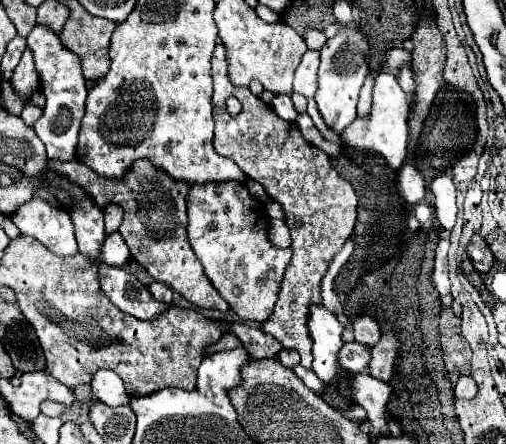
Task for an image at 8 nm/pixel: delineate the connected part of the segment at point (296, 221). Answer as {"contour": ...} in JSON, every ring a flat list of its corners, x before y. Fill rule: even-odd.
{"contour":[[216,44,214,54,212,54,212,78,214,78,214,96,212,96,212,104,214,104,214,122,216,122,216,132,214,132,214,150,220,156,226,156,230,160,234,160,248,178,260,182,268,196,276,202,282,204,284,214,286,214,286,224,290,228,292,234,292,262,286,268,284,280,282,280,282,288,280,288,280,296,278,302,274,306,272,316,262,324,262,330,272,334,284,348,294,348,300,356,302,356,302,366,306,370,312,370,312,336,308,336,308,316,310,316,310,306,312,304,322,304,322,296,320,296,320,286,322,286,322,278,332,262,332,258,342,250,342,246,346,244,346,240,352,236,354,230,354,222,356,222,356,206,358,206,358,198,356,192,352,188,352,184,348,180,344,180,330,164,330,158,326,152,318,150,316,146,312,146,310,142,306,142,298,130,298,126,294,122,286,122,280,120,280,116,276,116,276,112,272,112,272,106,262,102,258,96,254,96,248,88,234,88,228,80,226,74,226,50,222,44],[228,96,236,96,242,104,242,112,238,116,230,116,226,110,226,98]]}

